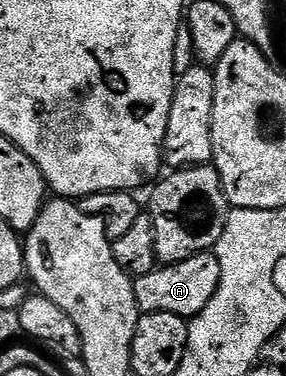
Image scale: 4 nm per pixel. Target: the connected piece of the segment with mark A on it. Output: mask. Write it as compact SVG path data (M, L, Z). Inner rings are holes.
M214 251L202 252L180 264L156 266L149 274L134 277L133 283L140 313L160 312L190 318L201 314L201 310L209 306L209 300L213 298L213 294L217 294L217 288L221 286L221 262L217 262Z

